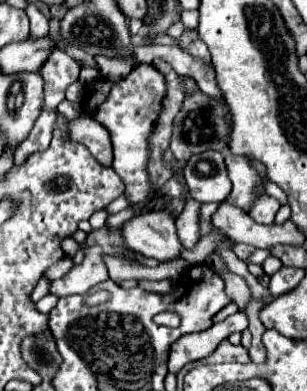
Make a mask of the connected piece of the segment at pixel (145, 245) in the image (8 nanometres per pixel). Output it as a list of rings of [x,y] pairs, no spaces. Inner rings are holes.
[[[145,212],[121,226],[121,238],[131,250],[159,262],[175,260],[181,242],[175,232],[175,216],[165,212]]]

